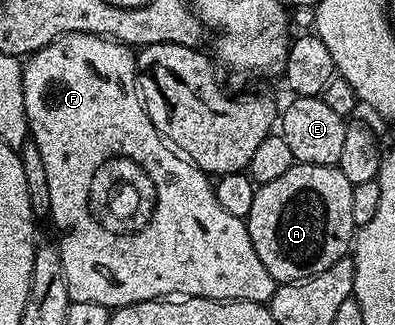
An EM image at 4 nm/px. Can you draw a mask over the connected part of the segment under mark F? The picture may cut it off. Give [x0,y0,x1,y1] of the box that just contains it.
[23,34,278,308]

